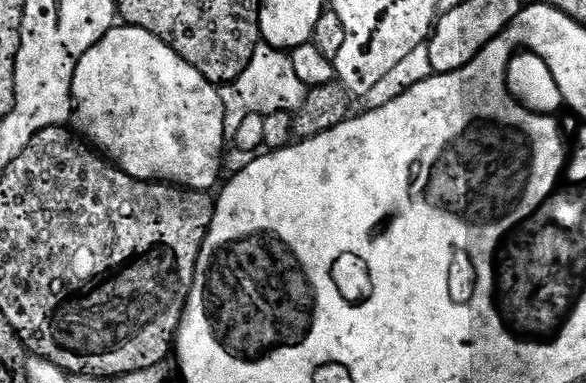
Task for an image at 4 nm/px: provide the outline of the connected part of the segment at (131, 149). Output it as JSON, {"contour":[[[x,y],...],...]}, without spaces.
{"contour":[[[114,26],[103,39],[96,41],[96,45],[92,45],[92,49],[88,49],[88,53],[84,53],[84,57],[80,57],[80,61],[76,65],[76,73],[72,77],[72,93],[74,94],[74,115],[76,123],[78,119],[79,125],[82,126],[81,134],[99,152],[104,153],[105,158],[109,159],[115,167],[128,173],[128,177],[168,183],[185,187],[191,191],[209,192],[219,186],[218,174],[222,171],[222,146],[228,143],[228,136],[224,133],[224,105],[222,104],[221,90],[215,84],[209,83],[199,71],[192,69],[192,65],[188,65],[188,61],[180,58],[167,43],[160,41],[160,37],[139,27]]]}

